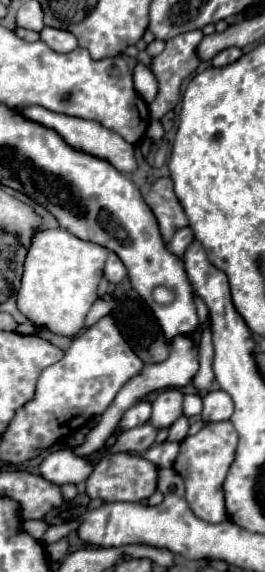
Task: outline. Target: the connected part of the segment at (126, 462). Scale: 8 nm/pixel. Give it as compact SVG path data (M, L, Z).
M121 430L113 432L113 436L105 442L103 454L101 454L97 466L93 466L93 474L87 478L87 494L89 494L89 498L103 498L105 502L141 502L141 500L147 500L157 490L157 476L159 476L157 466L141 460L135 454L127 454L127 452L113 454L111 446L119 438L119 434L121 434Z

